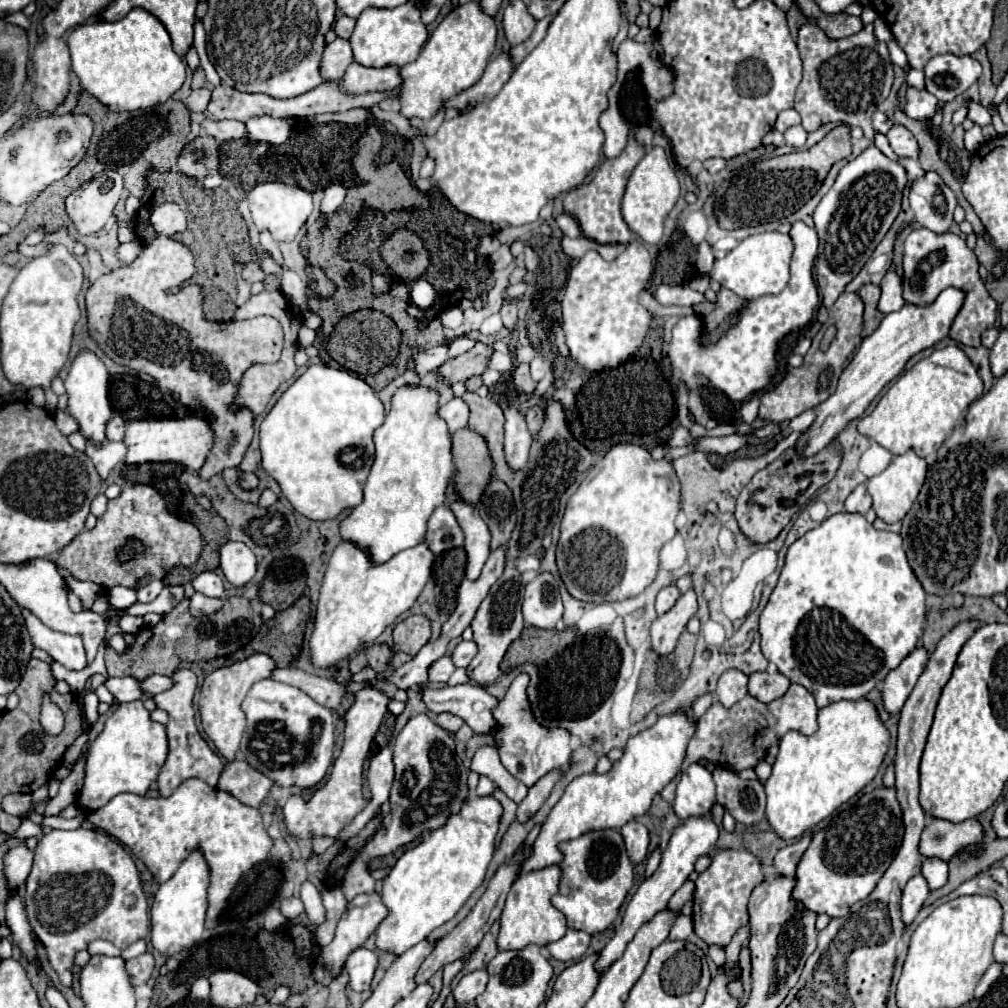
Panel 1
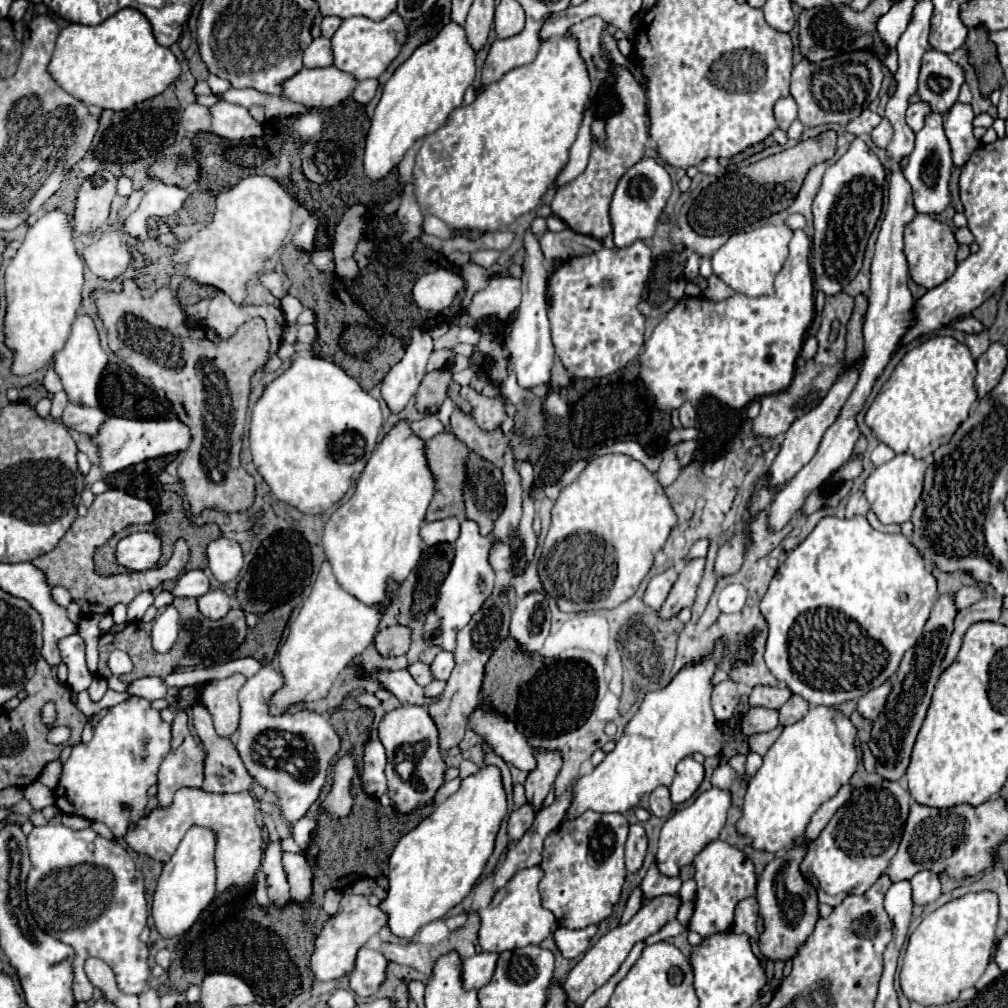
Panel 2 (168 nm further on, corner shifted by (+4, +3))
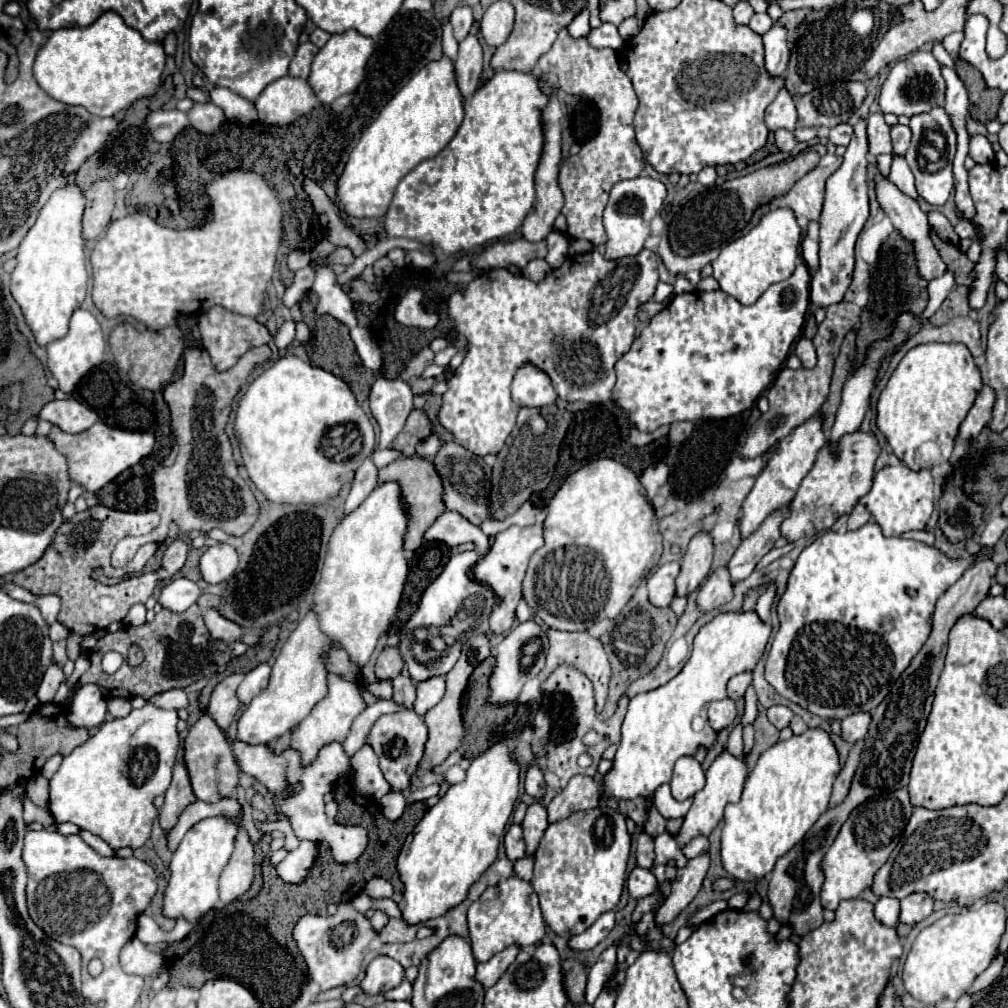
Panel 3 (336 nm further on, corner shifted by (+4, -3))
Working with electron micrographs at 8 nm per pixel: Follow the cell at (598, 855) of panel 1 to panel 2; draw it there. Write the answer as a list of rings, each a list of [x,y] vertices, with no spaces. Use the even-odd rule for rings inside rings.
[[[588,810],[574,820],[562,822],[548,834],[540,862],[544,876],[538,888],[542,906],[556,916],[558,926],[578,930],[590,924],[600,924],[612,914],[626,878],[624,842],[628,826],[624,814],[600,814]]]

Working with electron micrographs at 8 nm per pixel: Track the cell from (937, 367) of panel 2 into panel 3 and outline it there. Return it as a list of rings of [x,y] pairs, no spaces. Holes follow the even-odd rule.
[[[922,344],[912,350],[900,360],[898,368],[890,376],[886,388],[882,390],[878,398],[878,416],[876,416],[876,426],[880,432],[886,436],[888,444],[892,446],[892,452],[902,460],[906,466],[912,470],[922,470],[922,468],[932,468],[936,464],[944,464],[950,460],[954,446],[956,446],[956,436],[958,428],[964,422],[970,406],[974,404],[978,392],[982,388],[982,376],[980,370],[974,366],[972,354],[964,344]]]

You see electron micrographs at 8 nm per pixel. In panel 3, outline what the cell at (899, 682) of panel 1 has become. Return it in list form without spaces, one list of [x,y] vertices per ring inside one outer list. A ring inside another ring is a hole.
[[[856,712],[842,720],[842,738],[850,744],[864,740],[868,734],[868,724],[872,722],[872,716],[868,712]]]

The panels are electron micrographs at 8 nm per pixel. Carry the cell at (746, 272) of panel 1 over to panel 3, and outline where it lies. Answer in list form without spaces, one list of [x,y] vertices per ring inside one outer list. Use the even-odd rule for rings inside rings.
[[[788,208],[772,210],[766,216],[762,216],[760,224],[752,228],[746,236],[726,244],[718,258],[712,262],[714,266],[714,278],[718,280],[722,292],[734,296],[740,304],[754,304],[770,284],[786,280],[798,260],[800,260],[800,244],[802,244],[802,232],[800,226]]]

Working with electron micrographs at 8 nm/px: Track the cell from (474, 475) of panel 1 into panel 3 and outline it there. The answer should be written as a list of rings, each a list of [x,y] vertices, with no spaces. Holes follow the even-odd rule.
[[[414,454],[414,456],[398,458],[392,464],[388,464],[386,468],[382,468],[380,470],[380,482],[384,482],[384,480],[396,480],[402,488],[404,502],[410,508],[410,516],[412,516],[410,526],[408,526],[408,534],[406,534],[406,542],[404,542],[404,550],[414,552],[422,544],[424,532],[434,524],[434,520],[440,516],[440,512],[446,510],[444,484],[440,480],[440,474],[436,472],[436,466],[432,464],[432,458],[420,458],[420,456]]]

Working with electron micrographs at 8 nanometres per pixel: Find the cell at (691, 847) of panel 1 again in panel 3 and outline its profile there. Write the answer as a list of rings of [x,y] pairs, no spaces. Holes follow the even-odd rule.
[[[722,752],[712,766],[706,772],[706,786],[696,792],[694,796],[694,804],[688,810],[688,814],[684,816],[682,828],[676,834],[676,844],[680,850],[684,850],[684,844],[688,844],[690,840],[694,840],[696,836],[708,836],[718,822],[724,818],[724,808],[728,802],[738,802],[742,796],[742,788],[744,788],[744,780],[746,780],[746,764],[740,758],[734,758],[730,752]]]

